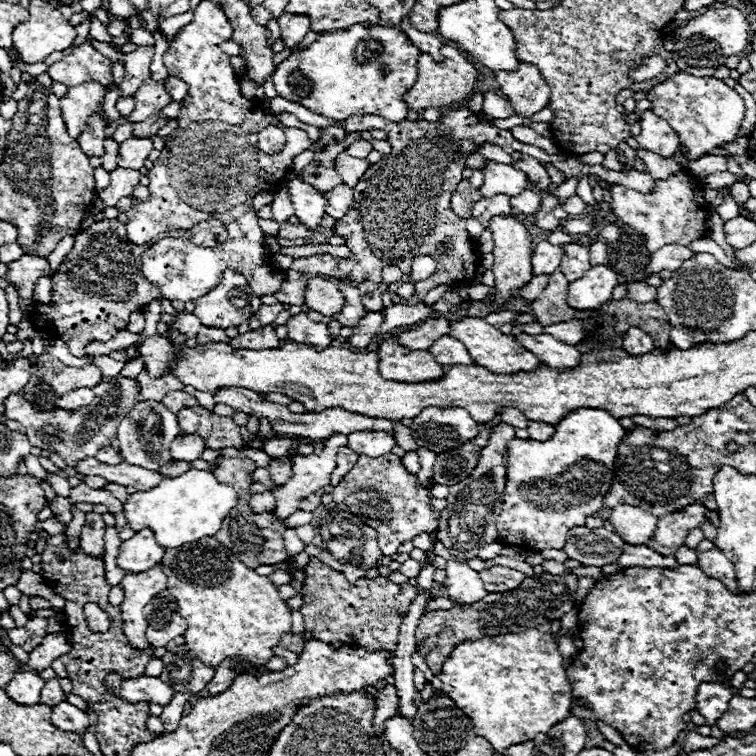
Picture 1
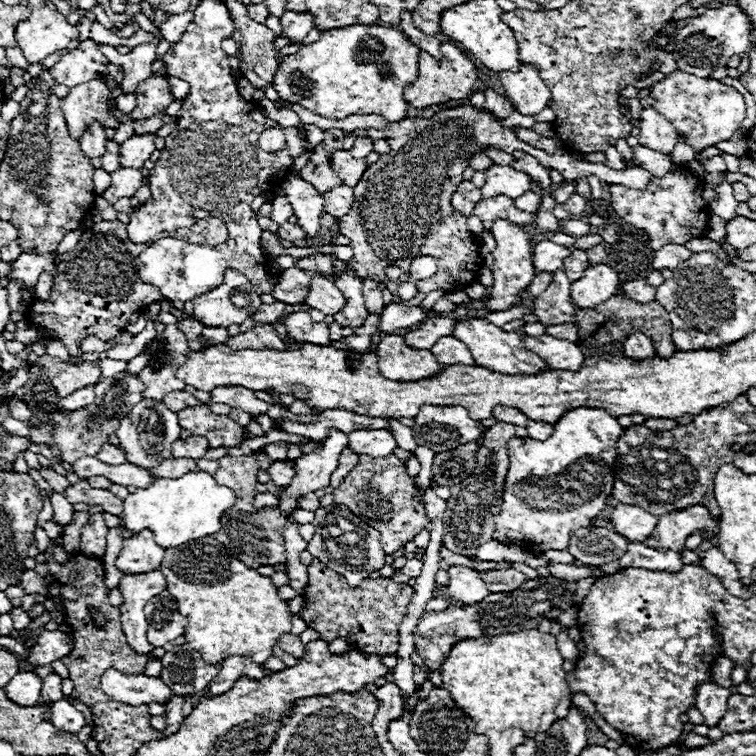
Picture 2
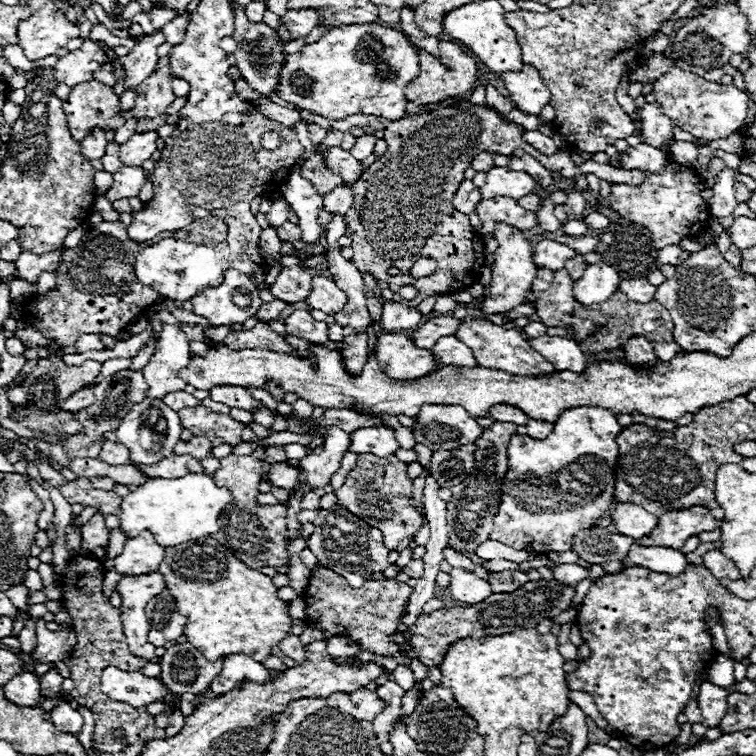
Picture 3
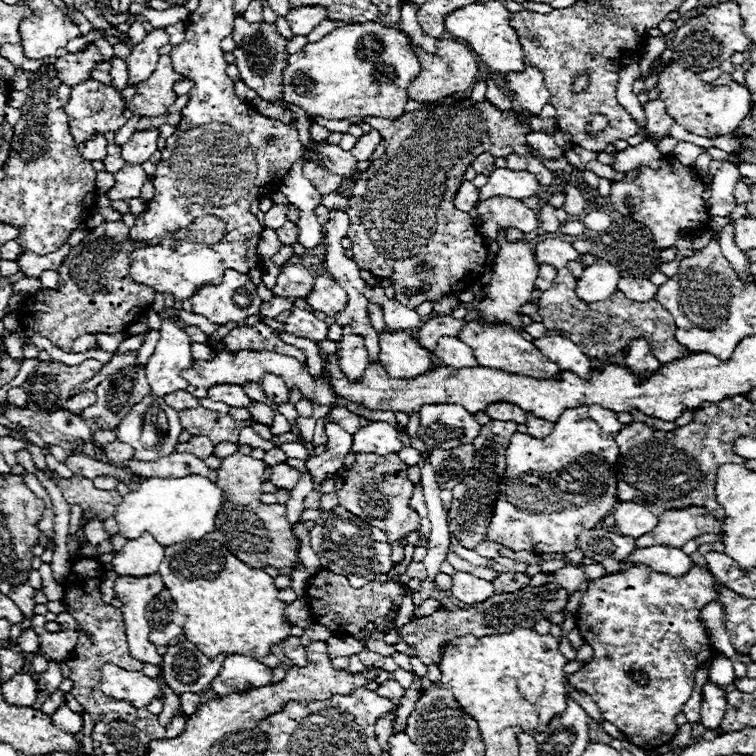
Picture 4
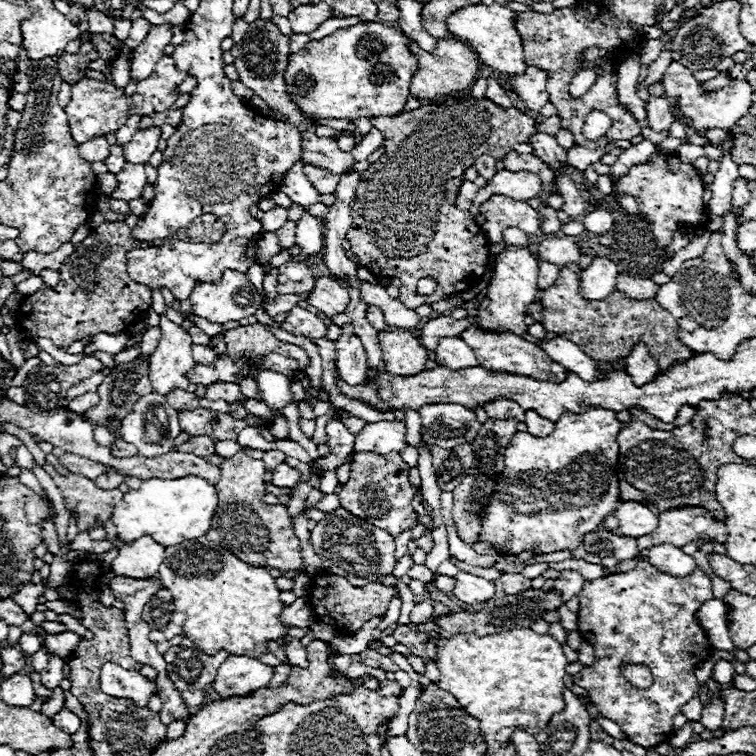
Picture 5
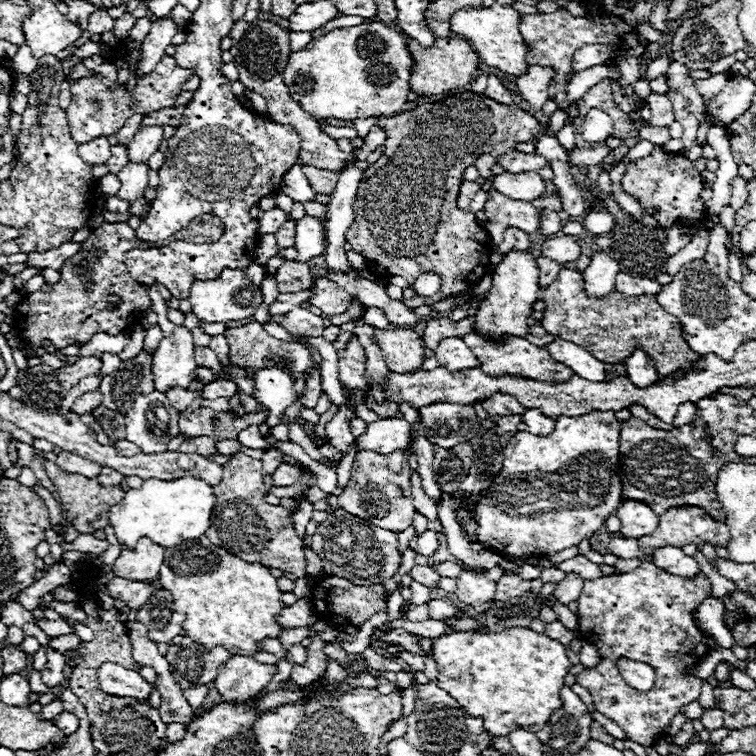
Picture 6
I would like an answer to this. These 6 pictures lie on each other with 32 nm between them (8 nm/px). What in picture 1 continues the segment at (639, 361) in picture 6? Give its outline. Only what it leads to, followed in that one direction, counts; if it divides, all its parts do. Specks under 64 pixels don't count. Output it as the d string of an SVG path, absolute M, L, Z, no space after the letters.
M630 328L628 334L624 336L622 346L630 356L642 356L642 354L648 354L654 350L652 338L648 334L644 334L640 328Z

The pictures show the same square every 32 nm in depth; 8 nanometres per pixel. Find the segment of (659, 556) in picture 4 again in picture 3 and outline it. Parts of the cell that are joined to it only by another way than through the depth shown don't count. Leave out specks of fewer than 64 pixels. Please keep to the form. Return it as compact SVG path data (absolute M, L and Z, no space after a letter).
M632 546L632 552L622 560L624 566L632 564L644 564L646 568L652 568L654 572L668 572L672 576L678 576L686 570L688 560L684 552L674 548L662 548L662 546Z

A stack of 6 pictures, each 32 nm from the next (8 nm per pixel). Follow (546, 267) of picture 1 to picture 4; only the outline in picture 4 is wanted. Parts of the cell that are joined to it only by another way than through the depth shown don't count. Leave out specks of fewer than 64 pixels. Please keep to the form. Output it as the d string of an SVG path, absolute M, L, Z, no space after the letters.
M546 238L536 244L534 256L536 256L538 264L552 264L560 270L568 262L576 260L580 254L576 252L576 248L570 242L566 242L562 238Z

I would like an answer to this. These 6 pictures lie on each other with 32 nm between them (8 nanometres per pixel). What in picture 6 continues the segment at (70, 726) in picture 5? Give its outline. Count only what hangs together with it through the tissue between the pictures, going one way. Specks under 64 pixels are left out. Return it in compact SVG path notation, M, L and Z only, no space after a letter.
M62 712L62 714L58 714L52 722L54 722L62 732L66 732L66 736L78 730L78 718L72 716L70 712Z

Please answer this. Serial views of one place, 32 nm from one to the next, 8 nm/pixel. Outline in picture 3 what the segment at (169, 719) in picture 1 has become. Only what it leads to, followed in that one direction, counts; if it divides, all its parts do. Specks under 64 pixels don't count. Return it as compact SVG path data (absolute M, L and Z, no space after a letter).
M176 710L176 712L170 716L170 722L168 722L168 726L166 726L166 736L178 734L178 732L182 730L182 726L184 726L184 716Z

